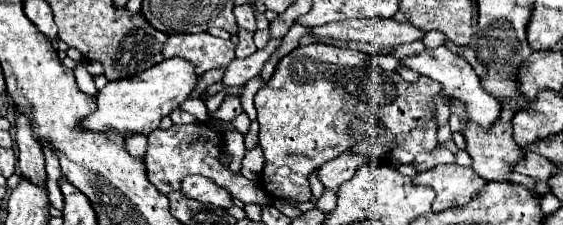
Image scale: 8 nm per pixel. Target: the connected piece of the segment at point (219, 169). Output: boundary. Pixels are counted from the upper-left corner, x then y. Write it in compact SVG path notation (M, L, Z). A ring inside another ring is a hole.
M190 123L190 125L172 125L170 129L162 131L156 129L152 131L152 135L148 135L148 151L144 155L144 163L146 163L146 171L148 171L148 179L150 183L164 195L172 193L172 191L180 191L182 187L182 179L186 175L206 175L212 181L216 181L222 187L228 187L228 191L240 199L242 203L258 203L258 205L268 205L268 197L266 191L262 191L254 181L248 181L242 173L234 173L230 171L230 167L226 167L220 161L222 155L222 143L224 137L222 133L214 131L208 123Z

